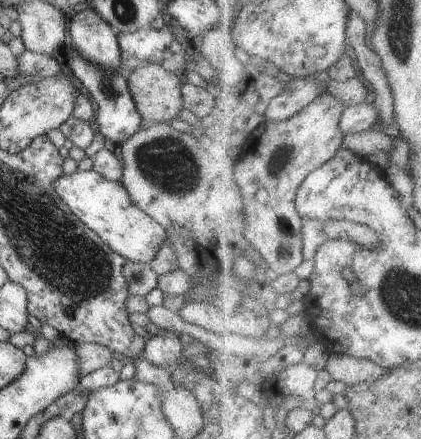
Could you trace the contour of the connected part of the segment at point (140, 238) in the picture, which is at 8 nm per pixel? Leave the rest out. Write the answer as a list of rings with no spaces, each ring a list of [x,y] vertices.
[[[93,170],[63,173],[53,182],[53,189],[79,221],[126,260],[147,264],[168,240],[165,228],[132,202],[122,183],[105,179]]]

